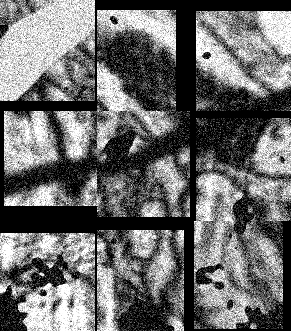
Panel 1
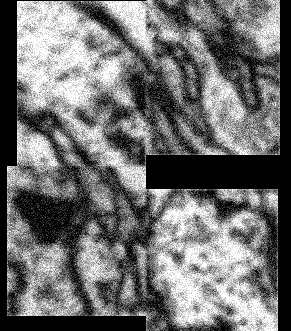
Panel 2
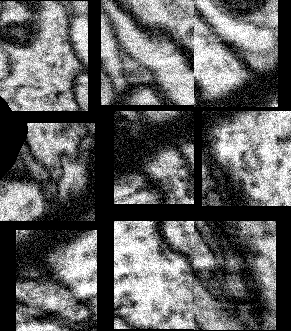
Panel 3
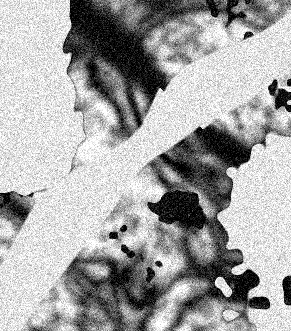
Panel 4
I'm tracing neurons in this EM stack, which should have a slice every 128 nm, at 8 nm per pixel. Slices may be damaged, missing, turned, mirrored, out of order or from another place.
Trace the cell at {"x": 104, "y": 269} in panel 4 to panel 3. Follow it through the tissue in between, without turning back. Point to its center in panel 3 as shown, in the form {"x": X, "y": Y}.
{"x": 56, "y": 299}

